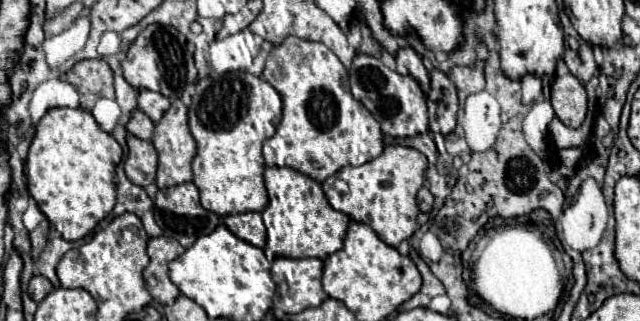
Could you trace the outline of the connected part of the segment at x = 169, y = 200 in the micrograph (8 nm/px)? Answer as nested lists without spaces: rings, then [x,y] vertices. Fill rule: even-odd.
[[[184,182],[178,186],[170,186],[164,190],[158,190],[154,198],[154,218],[156,224],[162,228],[164,236],[176,238],[184,248],[190,248],[196,238],[214,232],[214,228],[220,224],[220,218],[200,206],[198,188],[192,182]]]

